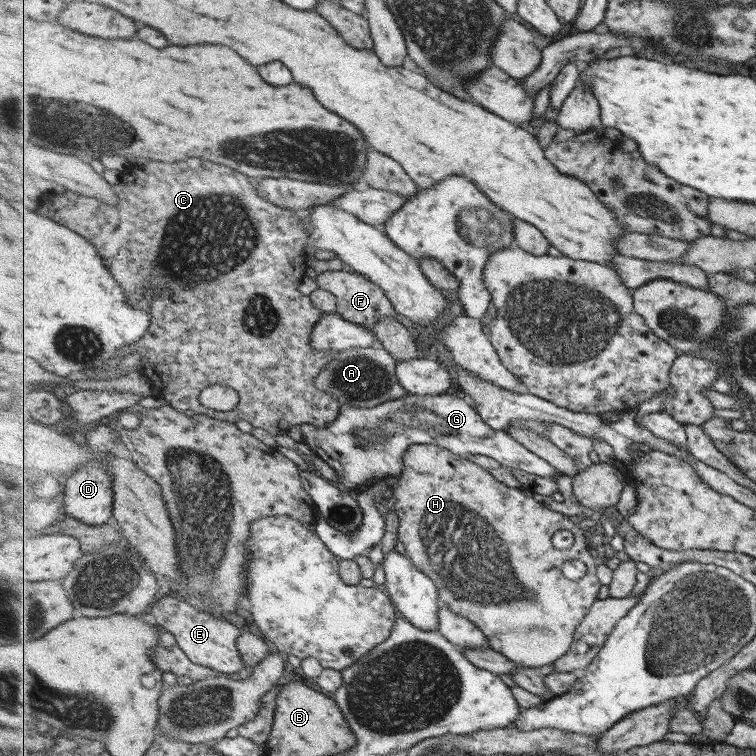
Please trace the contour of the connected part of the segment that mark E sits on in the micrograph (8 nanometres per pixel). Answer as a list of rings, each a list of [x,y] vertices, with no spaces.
[[[180,595],[159,599],[150,607],[150,612],[151,620],[171,634],[174,634],[178,645],[194,663],[208,666],[227,676],[239,673],[240,670],[245,668],[244,660],[237,644],[238,638],[242,633],[241,629],[234,624],[224,621],[223,618],[215,618],[209,613],[209,610],[198,609],[195,605],[192,606]]]

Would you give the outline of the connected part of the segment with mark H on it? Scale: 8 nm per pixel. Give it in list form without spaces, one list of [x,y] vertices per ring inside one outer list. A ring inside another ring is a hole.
[[[418,444],[418,445],[411,445],[409,447],[408,453],[405,455],[404,458],[404,469],[402,470],[402,473],[399,476],[398,483],[395,487],[391,488],[393,496],[394,496],[394,510],[399,518],[399,527],[398,527],[398,536],[397,538],[401,540],[404,544],[405,548],[405,554],[409,555],[413,562],[422,570],[425,574],[428,574],[438,586],[441,602],[445,602],[445,604],[450,606],[450,609],[452,611],[455,611],[457,614],[460,614],[461,616],[467,617],[471,622],[476,623],[478,627],[485,633],[485,636],[488,638],[488,641],[490,642],[490,648],[496,651],[501,652],[501,654],[504,654],[507,658],[510,658],[513,662],[516,662],[517,664],[520,664],[520,666],[523,667],[529,667],[538,669],[540,666],[547,666],[553,665],[555,661],[559,661],[561,657],[564,656],[564,654],[567,654],[570,651],[570,648],[572,647],[573,642],[576,641],[576,630],[577,627],[584,621],[584,618],[588,616],[590,613],[590,610],[592,610],[592,606],[596,604],[597,600],[601,600],[601,578],[597,578],[597,566],[601,566],[601,562],[597,558],[597,553],[594,552],[594,546],[589,545],[589,542],[594,542],[596,540],[590,540],[588,537],[588,529],[589,524],[584,523],[583,521],[575,520],[572,522],[569,517],[560,514],[559,512],[555,512],[553,510],[550,510],[549,508],[545,508],[543,504],[536,502],[535,498],[532,498],[531,495],[527,494],[525,492],[524,488],[511,488],[511,486],[507,486],[507,484],[504,484],[503,482],[499,482],[489,470],[482,468],[479,466],[479,464],[475,464],[475,462],[471,462],[471,460],[467,460],[467,458],[459,456],[458,454],[455,454],[452,450],[449,450],[448,448],[437,446],[436,444]],[[559,530],[571,530],[573,534],[575,534],[575,544],[573,544],[573,548],[569,548],[569,550],[557,550],[555,546],[553,546],[553,536],[559,532]],[[581,559],[585,564],[588,566],[587,576],[584,576],[581,578],[581,580],[569,580],[569,578],[565,578],[565,575],[563,574],[562,568],[564,567],[565,562],[569,562],[570,560],[579,560]]]

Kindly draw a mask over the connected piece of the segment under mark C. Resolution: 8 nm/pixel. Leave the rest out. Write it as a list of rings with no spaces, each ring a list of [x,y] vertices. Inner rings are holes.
[[[188,159],[179,162],[161,162],[160,160],[150,160],[145,165],[129,165],[127,169],[120,172],[121,181],[113,185],[114,192],[117,193],[117,206],[111,206],[95,197],[86,197],[73,191],[64,189],[43,189],[38,192],[35,199],[32,200],[35,212],[40,216],[48,217],[53,221],[59,222],[67,228],[76,231],[80,236],[87,238],[99,251],[99,255],[104,258],[104,263],[112,272],[113,277],[125,289],[125,296],[131,306],[148,310],[151,313],[151,326],[141,342],[137,344],[129,344],[121,346],[116,356],[110,358],[108,363],[103,364],[100,369],[93,369],[89,374],[102,374],[108,372],[115,373],[115,369],[119,364],[119,360],[129,356],[129,354],[143,355],[143,364],[133,366],[134,370],[144,372],[154,384],[155,397],[166,399],[171,406],[177,410],[192,410],[199,415],[209,415],[213,418],[227,420],[229,422],[237,422],[237,420],[246,420],[255,428],[262,428],[271,435],[285,432],[291,426],[301,425],[308,429],[316,429],[316,431],[325,431],[336,418],[340,415],[340,400],[331,393],[322,391],[316,386],[316,378],[333,362],[333,353],[335,350],[325,352],[315,352],[309,342],[314,328],[318,322],[324,317],[324,313],[312,303],[310,295],[305,296],[299,292],[299,284],[306,277],[306,256],[307,245],[310,236],[305,232],[305,228],[301,226],[301,213],[287,208],[279,208],[275,206],[268,198],[260,195],[256,189],[254,182],[249,176],[243,174],[240,170],[235,170],[230,166],[217,164],[203,159]],[[211,244],[223,244],[223,252],[211,248]],[[213,385],[223,385],[234,388],[240,394],[240,403],[237,408],[232,411],[223,412],[215,411],[212,408],[203,406],[200,396],[203,390]]]

